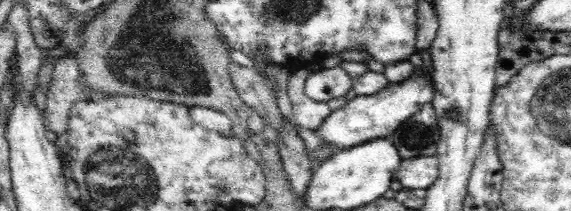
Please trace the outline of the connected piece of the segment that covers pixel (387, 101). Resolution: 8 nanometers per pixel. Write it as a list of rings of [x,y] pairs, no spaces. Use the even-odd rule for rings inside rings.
[[[415,68],[411,77],[403,82],[389,83],[381,92],[374,95],[357,96],[347,102],[344,108],[334,110],[316,131],[321,142],[335,144],[347,149],[372,139],[385,138],[392,134],[402,122],[433,101],[433,73],[424,74],[422,68]]]

